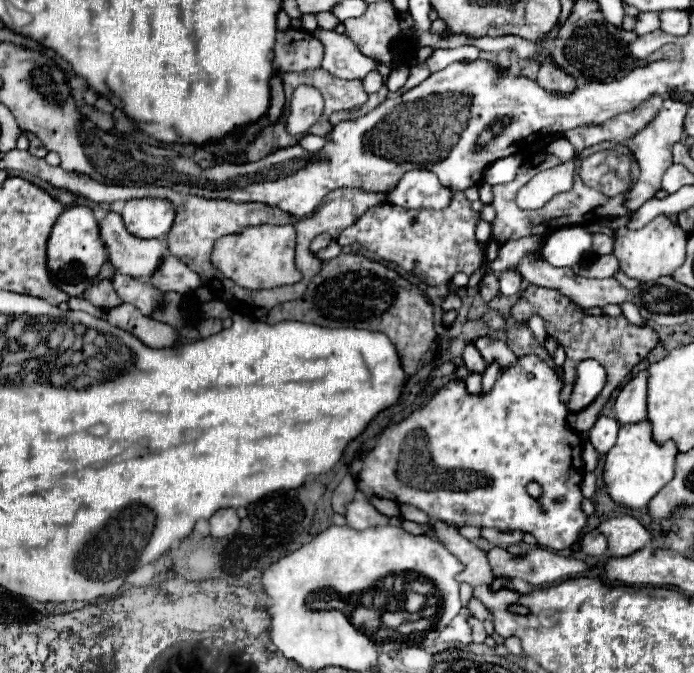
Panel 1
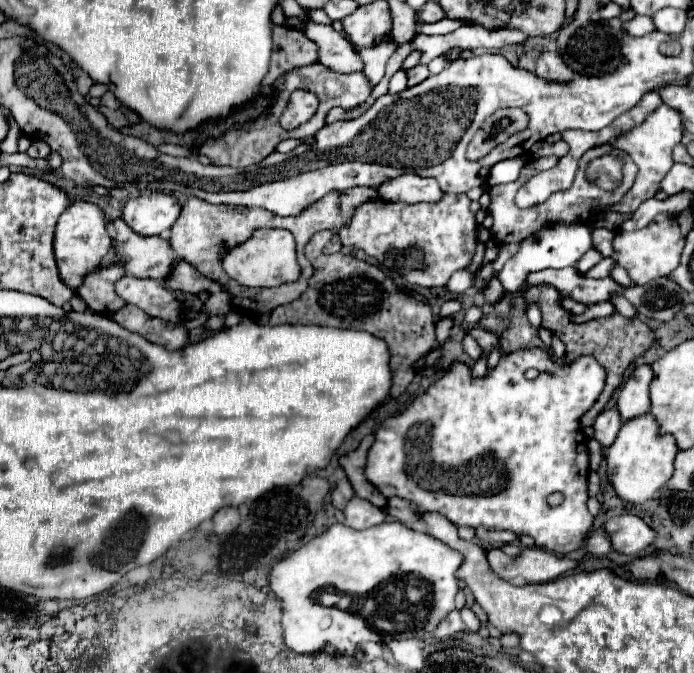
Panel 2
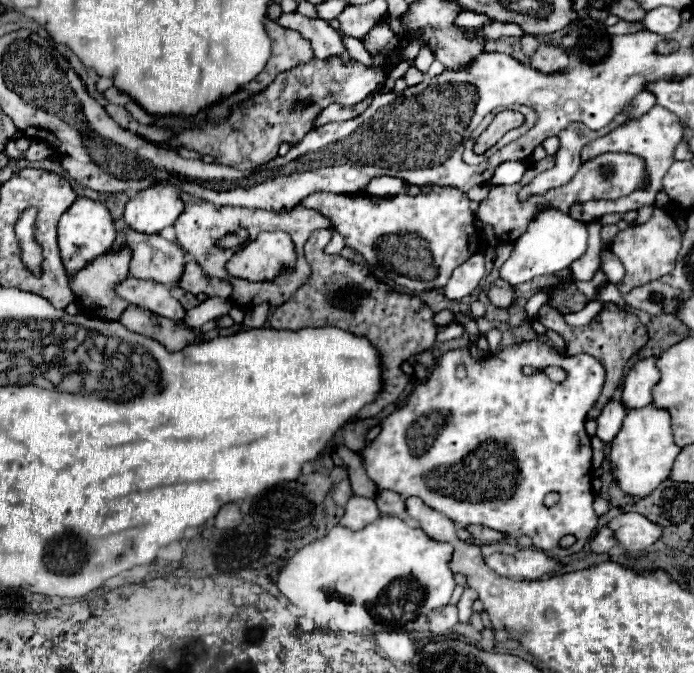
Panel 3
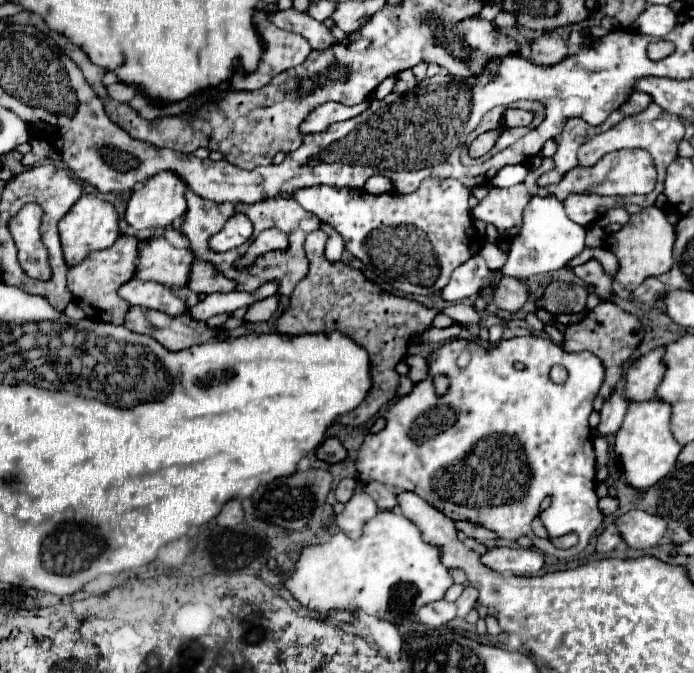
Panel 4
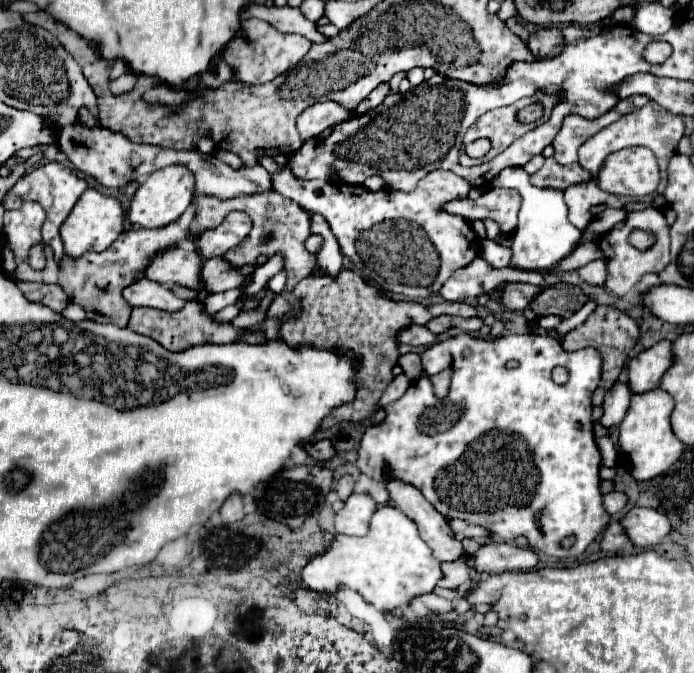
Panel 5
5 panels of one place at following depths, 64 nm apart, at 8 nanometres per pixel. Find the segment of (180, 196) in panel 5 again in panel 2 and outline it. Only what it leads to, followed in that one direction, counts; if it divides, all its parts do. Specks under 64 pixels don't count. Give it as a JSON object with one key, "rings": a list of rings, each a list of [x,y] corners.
{"rings":[[[164,192],[142,194],[122,208],[122,220],[140,236],[158,236],[170,230],[180,214],[178,200]]]}

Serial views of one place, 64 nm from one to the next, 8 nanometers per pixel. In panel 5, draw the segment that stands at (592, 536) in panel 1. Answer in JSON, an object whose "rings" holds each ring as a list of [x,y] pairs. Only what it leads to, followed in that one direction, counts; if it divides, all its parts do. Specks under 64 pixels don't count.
{"rings":[[[612,522],[612,524],[608,524],[608,528],[602,534],[600,548],[606,552],[612,552],[612,550],[618,550],[624,542],[628,542],[628,538],[626,538],[622,526],[618,522]]]}

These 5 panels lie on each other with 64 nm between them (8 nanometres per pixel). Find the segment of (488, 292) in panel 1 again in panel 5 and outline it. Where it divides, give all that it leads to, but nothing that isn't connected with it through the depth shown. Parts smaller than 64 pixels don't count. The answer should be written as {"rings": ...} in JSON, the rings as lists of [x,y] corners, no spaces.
{"rings":[[[504,282],[498,300],[508,310],[526,310],[538,290],[538,286],[530,286],[524,282]]]}

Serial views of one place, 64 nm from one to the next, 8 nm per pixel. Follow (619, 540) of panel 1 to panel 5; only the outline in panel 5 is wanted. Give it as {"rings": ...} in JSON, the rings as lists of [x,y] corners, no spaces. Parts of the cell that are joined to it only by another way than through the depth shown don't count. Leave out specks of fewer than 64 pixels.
{"rings":[[[632,508],[622,520],[626,536],[634,546],[652,546],[660,544],[670,534],[670,522],[664,514],[650,508]]]}

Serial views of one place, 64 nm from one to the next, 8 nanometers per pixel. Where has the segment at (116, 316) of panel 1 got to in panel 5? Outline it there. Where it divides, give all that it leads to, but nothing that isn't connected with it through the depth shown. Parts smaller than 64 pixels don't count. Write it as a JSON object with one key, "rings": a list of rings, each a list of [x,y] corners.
{"rings":[[[186,302],[184,310],[180,312],[164,312],[164,310],[154,310],[154,308],[134,308],[130,314],[130,322],[128,328],[142,334],[142,336],[150,336],[154,338],[160,346],[164,346],[170,352],[182,352],[190,346],[198,346],[198,344],[228,344],[234,340],[244,340],[250,344],[258,344],[264,342],[266,336],[260,334],[242,334],[238,328],[234,328],[230,322],[226,324],[218,324],[212,320],[212,316],[206,316],[202,312],[202,304],[200,302]]]}

